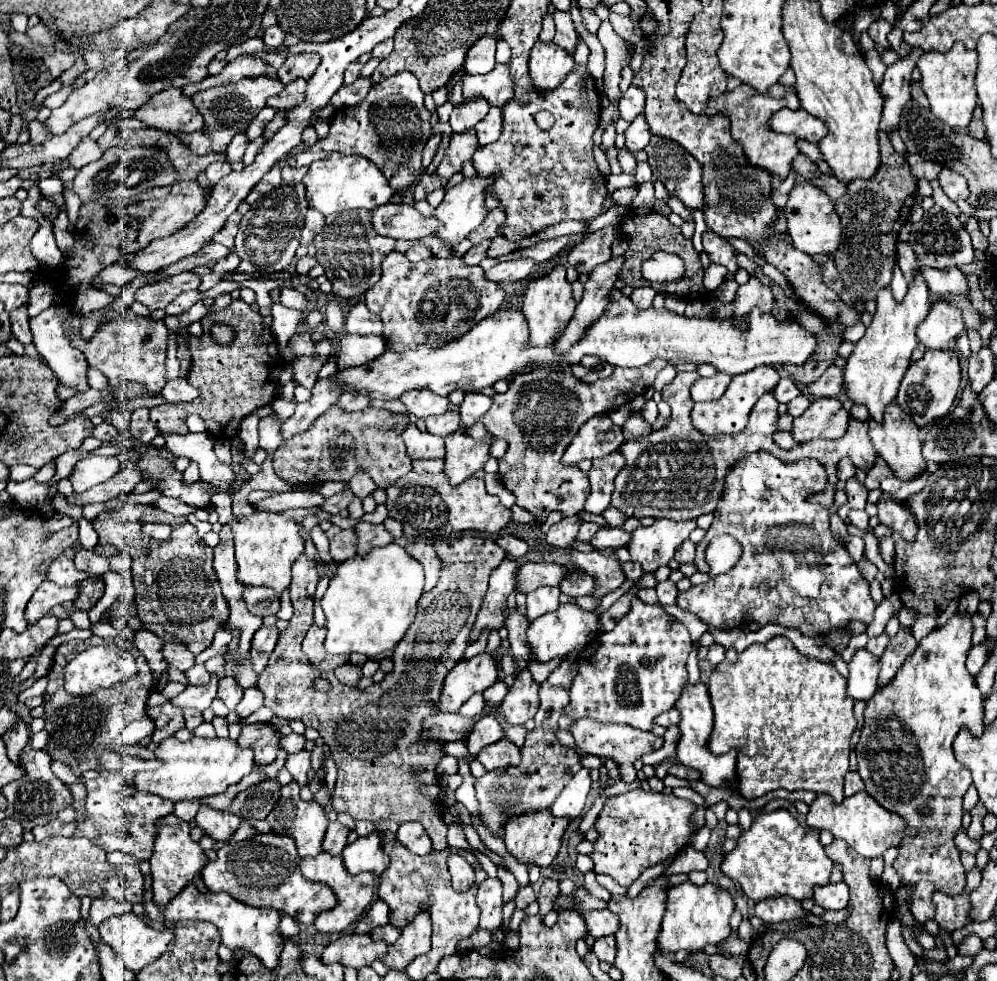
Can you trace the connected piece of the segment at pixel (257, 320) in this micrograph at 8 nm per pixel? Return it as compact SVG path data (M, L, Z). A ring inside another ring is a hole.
M234 299L230 307L212 315L212 325L228 325L234 331L234 341L222 349L208 349L218 345L208 335L202 338L189 336L189 351L192 367L188 373L188 383L200 389L198 401L190 403L164 403L150 409L150 419L156 423L160 433L186 434L186 417L196 413L204 419L208 435L236 437L240 423L246 415L258 407L270 405L280 389L278 379L274 379L274 369L280 365L280 351L272 331L263 325L263 317L240 299ZM197 348L197 349L195 349Z

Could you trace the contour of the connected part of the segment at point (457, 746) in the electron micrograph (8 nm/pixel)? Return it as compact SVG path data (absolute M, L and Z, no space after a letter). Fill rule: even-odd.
M446 741L442 753L444 753L444 755L452 755L452 757L464 757L464 759L468 759L468 761L474 759L474 757L468 753L466 745L460 743L460 741L454 741L454 743L452 743L452 741Z

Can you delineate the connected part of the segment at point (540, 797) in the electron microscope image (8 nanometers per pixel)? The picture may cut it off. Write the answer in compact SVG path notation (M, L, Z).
M564 657L560 665L548 675L544 683L540 683L540 709L534 717L536 729L526 735L526 743L520 749L522 761L518 767L508 767L498 771L488 771L480 779L476 779L476 799L478 799L478 811L482 817L482 823L494 833L494 837L500 837L500 831L504 829L504 823L514 815L524 815L540 809L550 809L558 793L566 787L566 783L576 775L580 767L580 755L574 749L568 749L558 743L554 729L558 727L558 717L562 715L564 707L568 705L568 695L572 681L576 677L576 665L578 657Z

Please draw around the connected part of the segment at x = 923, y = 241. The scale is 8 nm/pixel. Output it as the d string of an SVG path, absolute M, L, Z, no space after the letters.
M934 205L930 211L924 213L924 217L918 223L912 223L910 231L910 247L914 249L920 267L956 267L956 265L968 265L974 261L974 249L970 243L970 235L966 233L964 225L958 221L956 215L940 209Z

